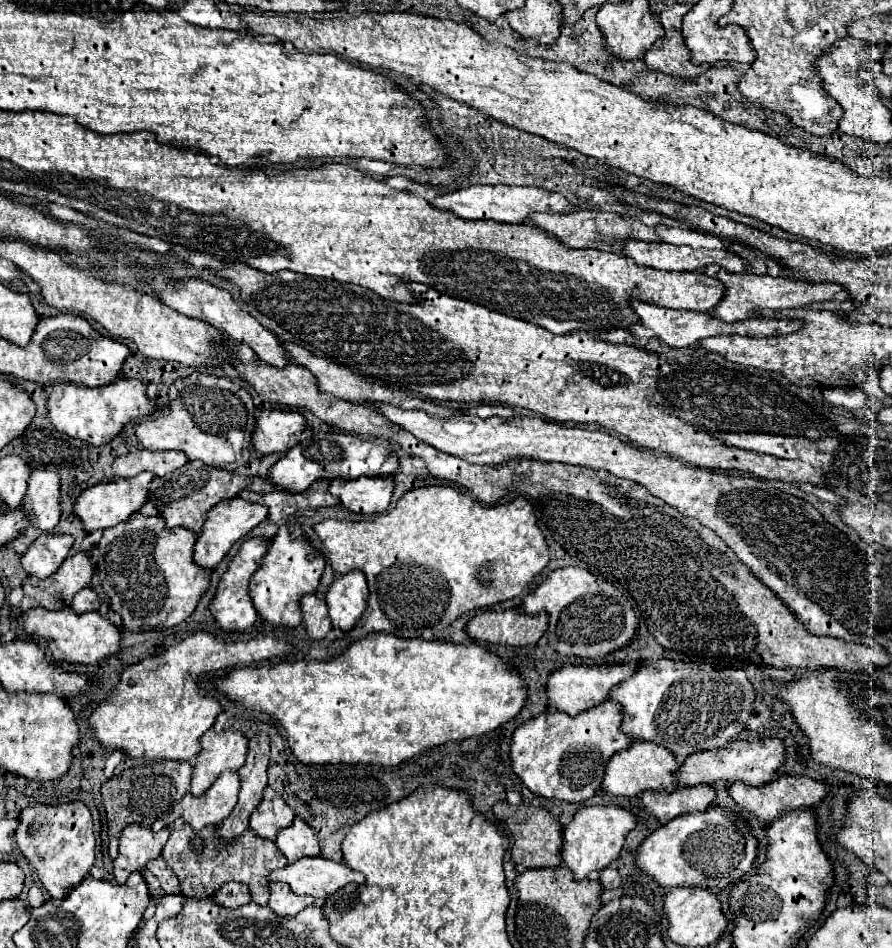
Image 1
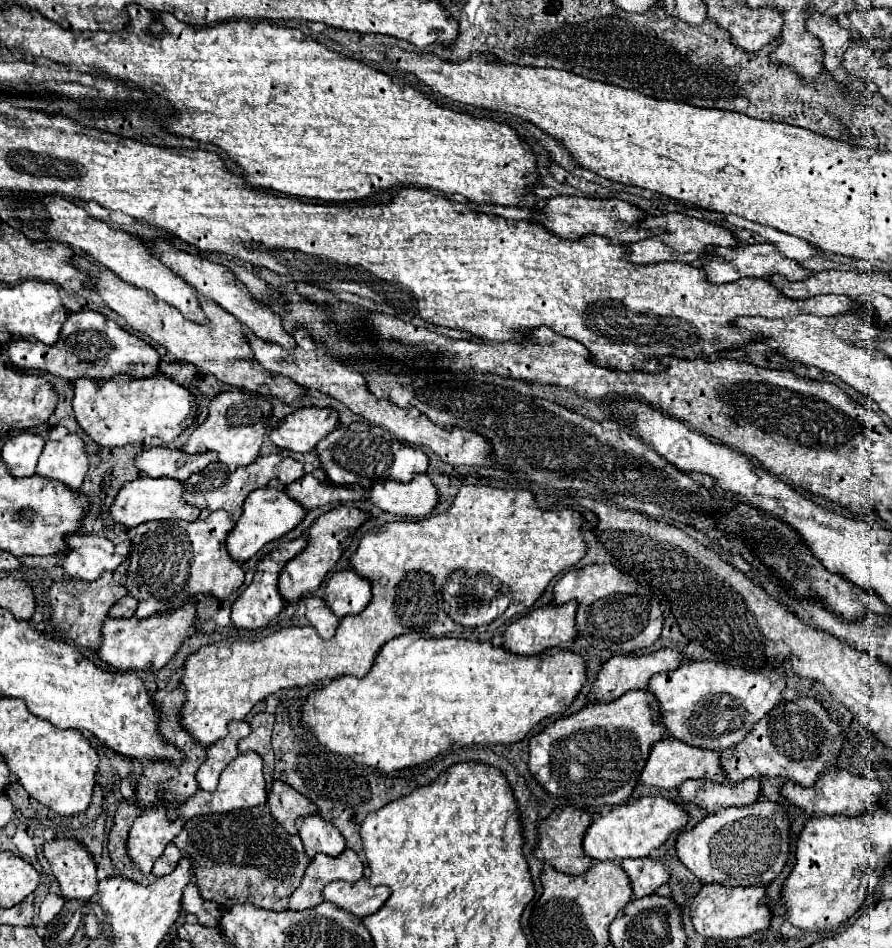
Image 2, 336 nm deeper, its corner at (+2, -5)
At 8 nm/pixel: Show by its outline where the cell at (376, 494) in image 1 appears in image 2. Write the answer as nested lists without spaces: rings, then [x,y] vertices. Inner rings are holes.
[[[416,475],[410,483],[376,483],[368,497],[382,511],[410,517],[424,517],[432,513],[440,501],[440,493],[428,475]]]

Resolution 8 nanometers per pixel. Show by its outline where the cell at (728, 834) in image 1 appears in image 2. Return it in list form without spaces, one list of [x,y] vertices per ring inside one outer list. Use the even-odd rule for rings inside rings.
[[[756,801],[746,807],[728,807],[714,815],[702,819],[694,829],[680,833],[676,841],[678,859],[704,883],[724,883],[728,887],[736,885],[768,885],[784,869],[790,855],[790,815],[780,803]]]

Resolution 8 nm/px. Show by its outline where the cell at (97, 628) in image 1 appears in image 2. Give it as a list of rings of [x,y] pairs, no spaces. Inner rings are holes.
[[[188,603],[172,613],[158,613],[148,619],[106,619],[102,629],[102,647],[96,651],[98,657],[118,671],[138,669],[156,673],[160,671],[180,649],[180,645],[192,635],[196,625],[196,605]]]

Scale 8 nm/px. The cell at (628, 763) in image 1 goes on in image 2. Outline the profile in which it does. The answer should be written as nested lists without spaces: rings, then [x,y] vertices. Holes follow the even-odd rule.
[[[672,737],[658,741],[652,747],[652,753],[640,775],[640,783],[650,785],[650,787],[660,787],[660,789],[678,789],[688,779],[708,779],[714,783],[726,781],[726,773],[720,765],[720,753],[712,751],[712,749],[700,749],[700,747],[696,749],[688,743],[682,743]]]

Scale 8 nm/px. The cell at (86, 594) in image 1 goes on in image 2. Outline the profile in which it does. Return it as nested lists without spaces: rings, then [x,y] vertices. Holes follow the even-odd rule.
[[[126,595],[122,597],[112,609],[110,609],[110,617],[132,617],[136,613],[136,601],[134,597]]]

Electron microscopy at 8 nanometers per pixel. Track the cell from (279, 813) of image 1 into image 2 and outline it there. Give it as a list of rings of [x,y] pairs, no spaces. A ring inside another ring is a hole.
[[[274,781],[272,791],[268,793],[268,805],[274,819],[288,831],[296,833],[296,819],[314,815],[318,809],[310,799],[294,791],[288,783]]]

